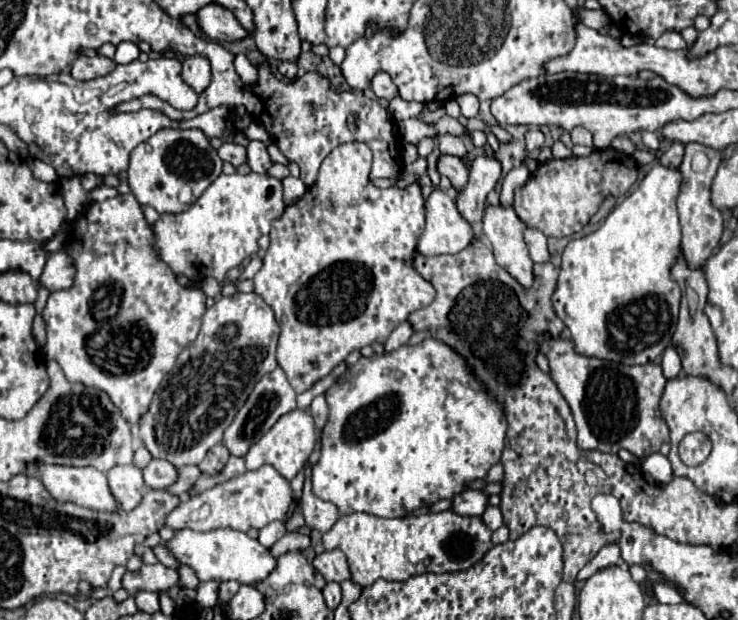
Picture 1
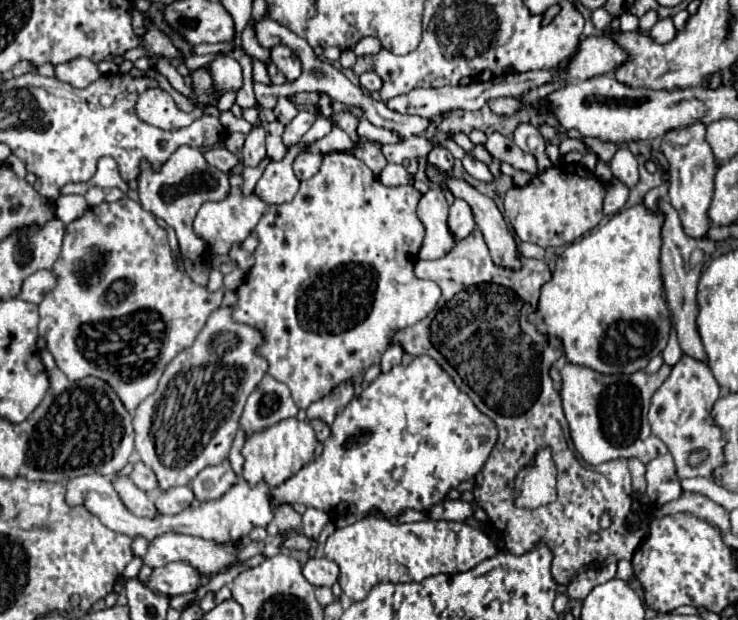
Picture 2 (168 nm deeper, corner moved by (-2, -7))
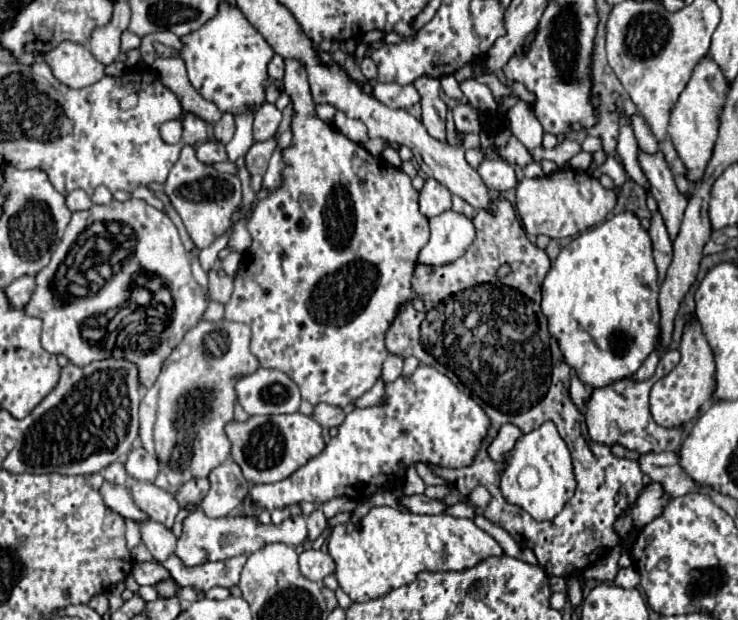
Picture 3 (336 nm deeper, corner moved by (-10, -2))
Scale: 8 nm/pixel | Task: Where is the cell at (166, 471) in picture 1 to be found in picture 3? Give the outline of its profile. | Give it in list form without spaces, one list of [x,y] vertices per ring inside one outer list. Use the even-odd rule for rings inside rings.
[[[136,449],[128,455],[126,461],[126,471],[130,477],[140,479],[140,481],[154,481],[158,475],[158,459],[144,449]]]

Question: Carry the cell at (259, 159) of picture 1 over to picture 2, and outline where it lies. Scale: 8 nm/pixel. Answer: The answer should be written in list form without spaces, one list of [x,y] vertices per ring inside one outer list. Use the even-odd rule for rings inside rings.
[[[262,124],[254,126],[246,134],[246,142],[242,146],[242,164],[244,166],[258,166],[262,162],[262,158],[266,156],[264,140],[266,140],[266,128]]]

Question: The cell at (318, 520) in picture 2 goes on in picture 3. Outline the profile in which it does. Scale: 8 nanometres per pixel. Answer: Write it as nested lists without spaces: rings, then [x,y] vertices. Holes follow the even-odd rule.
[[[320,509],[312,511],[306,523],[308,523],[308,537],[310,537],[312,541],[314,541],[316,537],[320,537],[322,531],[326,529],[326,517],[324,517],[324,513],[322,513]]]

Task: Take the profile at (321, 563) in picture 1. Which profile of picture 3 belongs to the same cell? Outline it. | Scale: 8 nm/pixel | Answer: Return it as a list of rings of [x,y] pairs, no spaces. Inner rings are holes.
[[[308,549],[308,551],[300,553],[300,571],[304,577],[318,583],[326,575],[332,575],[336,571],[336,563],[328,553]]]

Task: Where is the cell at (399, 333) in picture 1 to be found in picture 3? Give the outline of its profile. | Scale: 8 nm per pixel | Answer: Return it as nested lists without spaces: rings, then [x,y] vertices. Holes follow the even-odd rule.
[[[390,353],[390,355],[386,357],[384,369],[382,369],[382,379],[384,379],[384,383],[390,383],[392,379],[398,379],[398,377],[402,375],[402,363],[404,363],[404,359],[398,357],[398,355],[394,355],[394,353]]]

